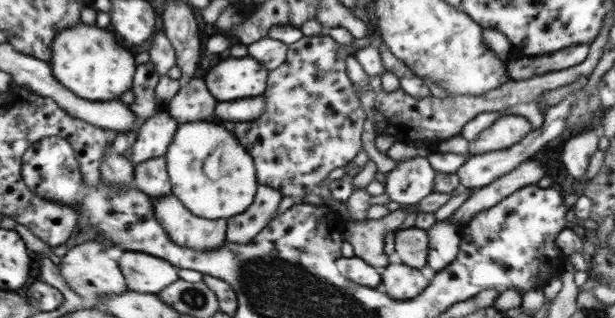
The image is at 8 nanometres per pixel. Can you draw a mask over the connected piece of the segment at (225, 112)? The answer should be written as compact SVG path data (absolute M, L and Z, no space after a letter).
M263 95L250 99L226 101L222 104L219 102L214 114L212 114L212 122L222 118L222 120L229 120L230 122L248 123L256 120L263 113L264 107Z

